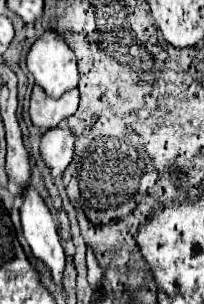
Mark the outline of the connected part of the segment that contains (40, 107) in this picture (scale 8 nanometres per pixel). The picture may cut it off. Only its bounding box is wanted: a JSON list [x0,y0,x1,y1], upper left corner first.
[31,87,79,129]

